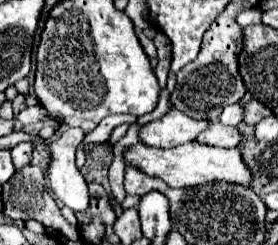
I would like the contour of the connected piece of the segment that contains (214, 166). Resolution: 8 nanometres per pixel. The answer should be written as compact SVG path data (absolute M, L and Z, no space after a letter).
M137 142L125 152L125 162L137 166L149 176L159 176L171 188L195 188L209 182L229 182L253 188L253 174L249 166L243 162L239 148L215 148L199 142L187 142L183 146L163 150L163 148L147 148L145 144Z

